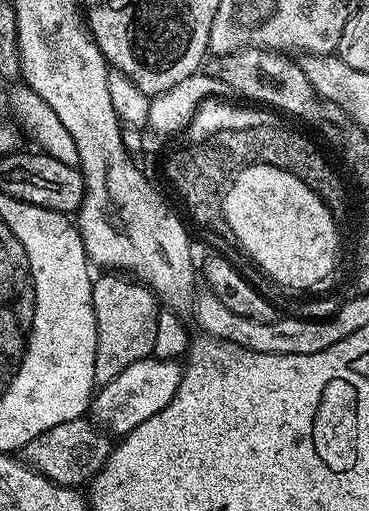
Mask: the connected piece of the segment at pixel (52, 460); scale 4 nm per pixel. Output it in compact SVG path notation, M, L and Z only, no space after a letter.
M83 417L64 421L64 425L56 425L48 429L48 433L40 433L40 437L32 437L32 441L22 447L20 455L27 467L48 477L48 481L61 487L78 489L89 484L97 475L108 461L111 450L111 436L102 428L94 426L89 418Z

